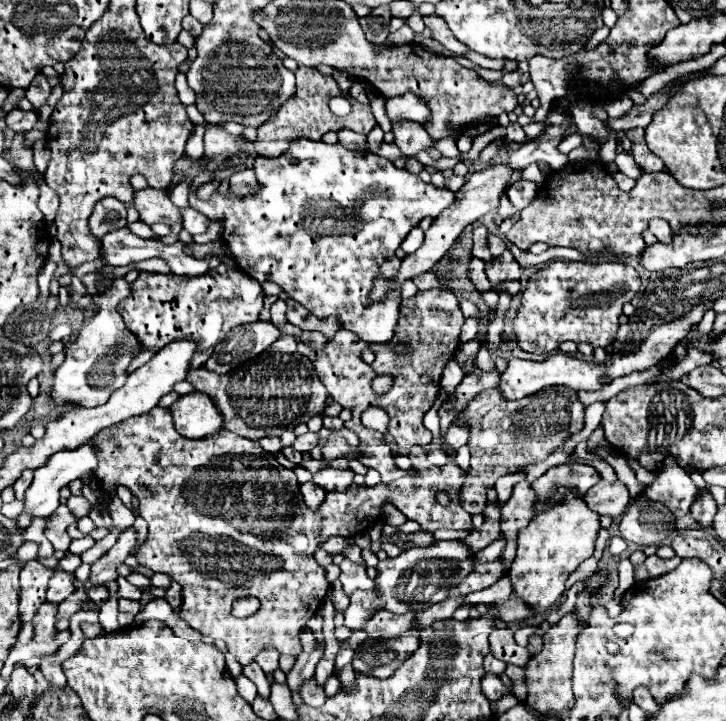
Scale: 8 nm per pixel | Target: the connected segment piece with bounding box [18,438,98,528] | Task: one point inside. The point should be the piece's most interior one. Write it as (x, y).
(67, 465)

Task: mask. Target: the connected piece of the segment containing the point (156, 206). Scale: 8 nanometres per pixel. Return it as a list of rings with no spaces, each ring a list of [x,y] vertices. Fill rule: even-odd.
[[[144,188],[136,192],[134,208],[140,212],[140,220],[148,226],[164,222],[168,226],[182,224],[180,208],[170,200],[170,194],[156,188]]]

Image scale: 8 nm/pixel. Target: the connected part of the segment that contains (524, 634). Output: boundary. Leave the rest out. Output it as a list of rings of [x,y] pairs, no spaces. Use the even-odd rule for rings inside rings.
[[[524,625],[523,627],[519,628],[514,635],[516,643],[522,647],[526,647],[528,645],[529,637],[534,634],[534,628],[537,627],[538,626]]]

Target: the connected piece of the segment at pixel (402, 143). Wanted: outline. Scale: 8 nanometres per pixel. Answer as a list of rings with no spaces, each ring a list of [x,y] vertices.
[[[398,120],[396,124],[392,124],[392,132],[394,132],[394,144],[402,150],[404,156],[416,156],[418,152],[430,148],[432,144],[422,124],[410,120]]]

